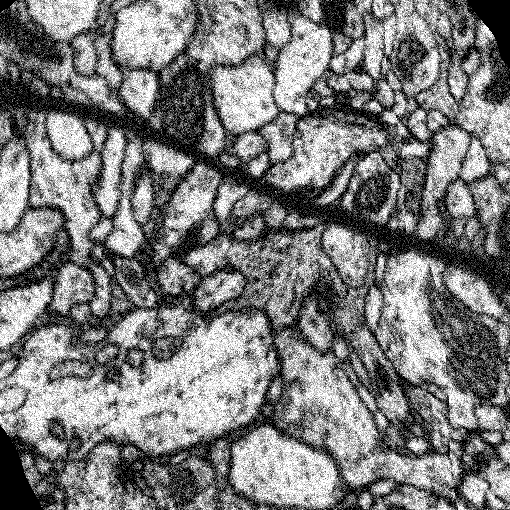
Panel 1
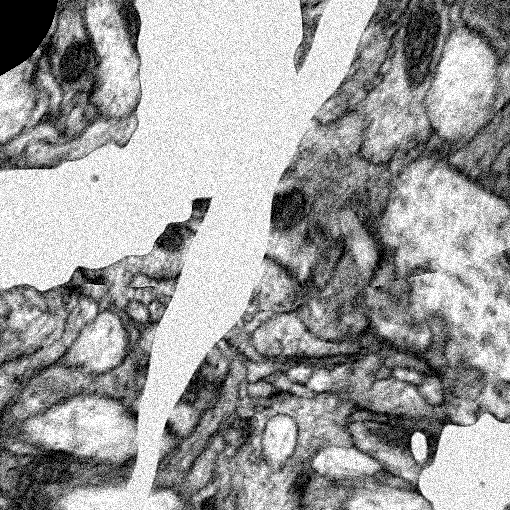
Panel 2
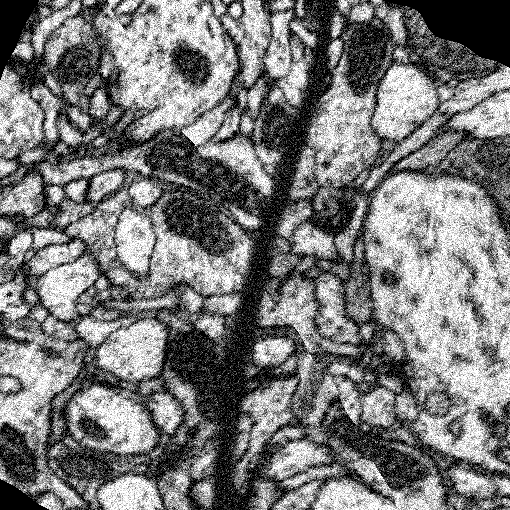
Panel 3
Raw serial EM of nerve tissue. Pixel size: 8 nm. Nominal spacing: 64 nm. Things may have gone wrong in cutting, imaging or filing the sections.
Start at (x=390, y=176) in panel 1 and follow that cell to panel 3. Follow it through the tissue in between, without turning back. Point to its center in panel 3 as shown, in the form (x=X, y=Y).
(x=145, y=191)

